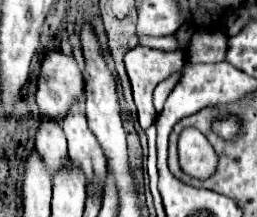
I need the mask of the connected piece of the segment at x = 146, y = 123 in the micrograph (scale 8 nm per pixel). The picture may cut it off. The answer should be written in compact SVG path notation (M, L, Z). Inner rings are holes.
M182 25L175 33L176 41L178 41L178 47L174 51L162 51L162 49L150 49L150 47L144 47L144 45L136 45L132 49L128 49L128 53L124 55L124 63L126 63L126 71L128 71L128 77L130 77L130 83L132 83L132 93L134 93L134 103L138 107L138 121L140 121L140 127L142 129L148 129L154 121L154 105L152 105L152 91L154 87L164 81L166 77L170 77L172 73L180 71L184 61L186 61L186 45L190 41L195 31L194 26Z

